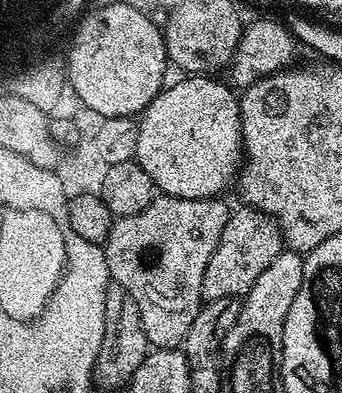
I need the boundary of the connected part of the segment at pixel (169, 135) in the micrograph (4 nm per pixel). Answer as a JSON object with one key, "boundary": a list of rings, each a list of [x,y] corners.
{"boundary":[[[189,76],[178,84],[170,83],[140,113],[138,124],[137,164],[147,170],[158,193],[175,198],[211,200],[222,195],[229,183],[236,181],[243,163],[241,146],[241,101],[228,83],[209,76]]]}

